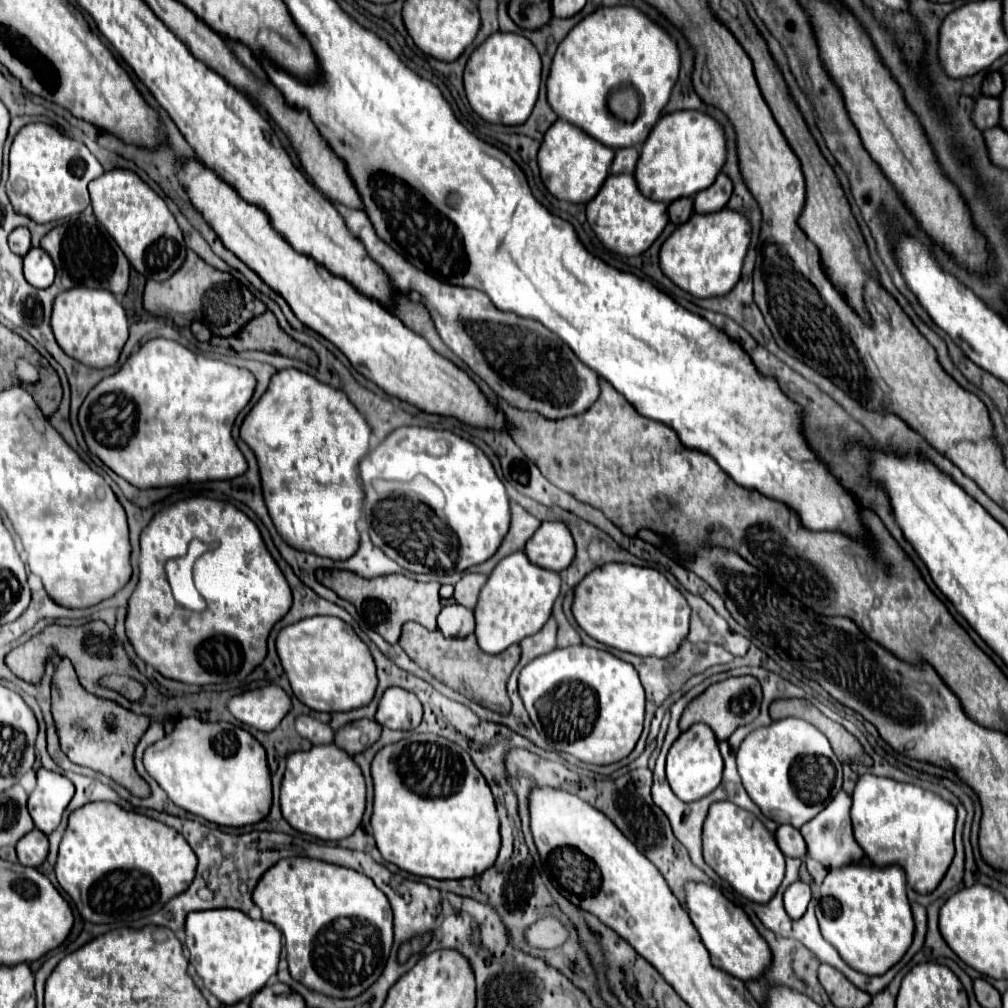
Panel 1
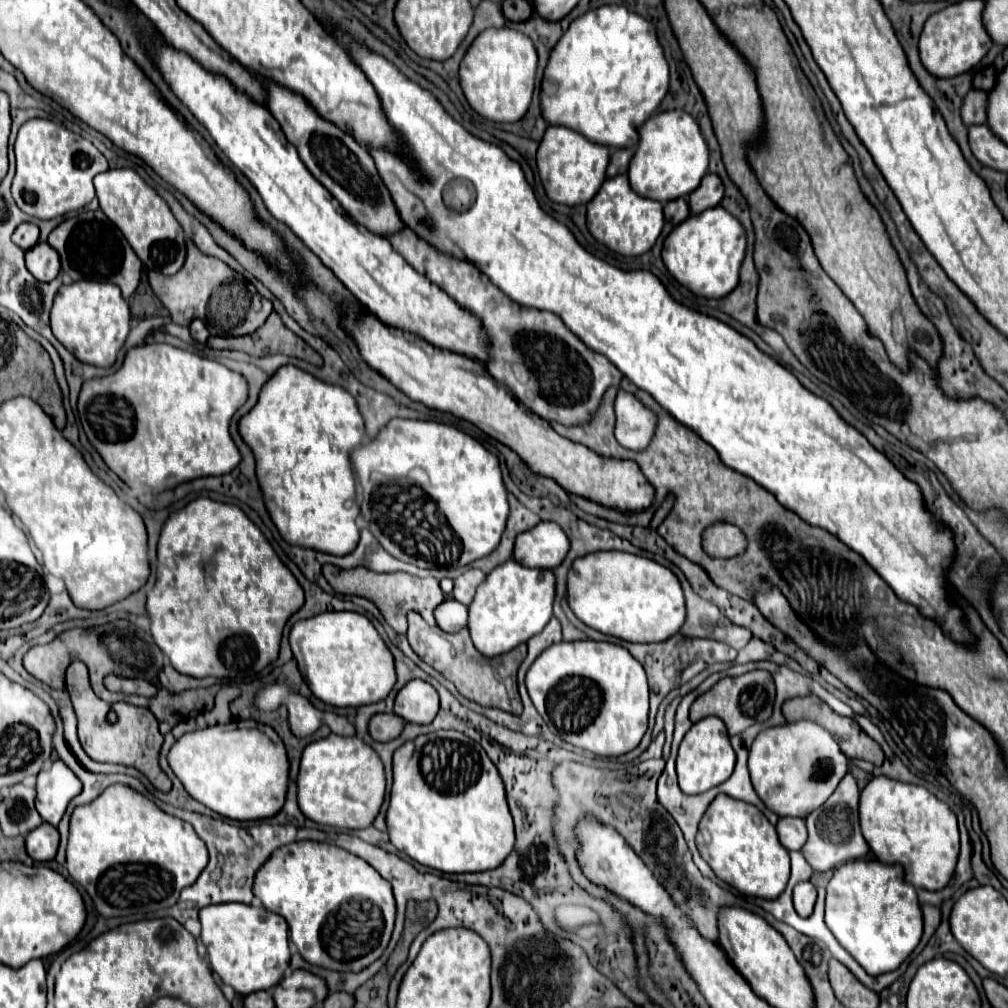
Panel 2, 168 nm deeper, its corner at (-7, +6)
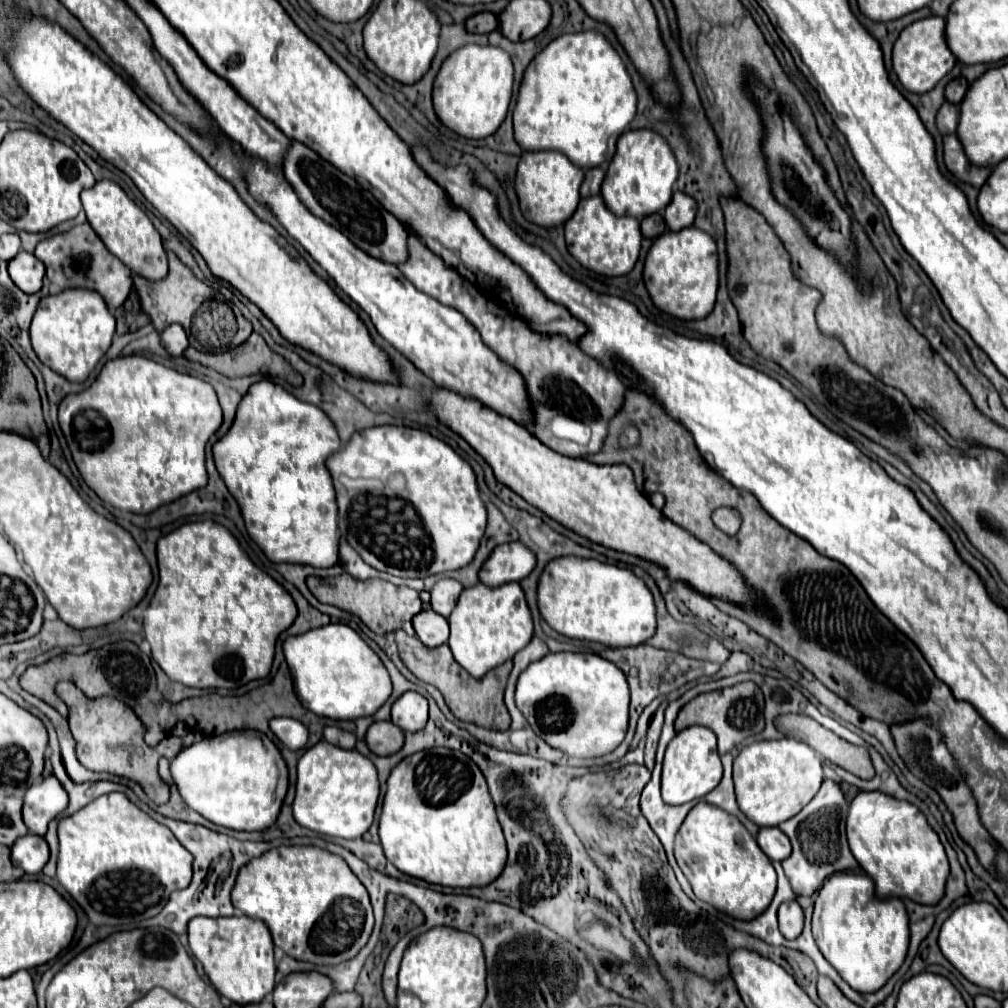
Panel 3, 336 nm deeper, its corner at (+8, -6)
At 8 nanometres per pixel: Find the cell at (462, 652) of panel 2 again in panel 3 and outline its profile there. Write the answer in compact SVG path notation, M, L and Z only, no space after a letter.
M401 629L395 631L395 639L397 639L399 657L405 663L405 667L419 681L435 685L441 691L441 695L445 697L445 703L453 711L455 717L481 725L481 727L487 727L487 729L493 729L493 731L505 731L509 727L511 719L509 719L509 713L503 703L503 691L505 691L507 675L513 667L513 661L505 661L503 665L491 669L483 679L475 679L475 677L469 677L469 673L453 659L449 645L439 645L435 649L429 649L417 637L409 637Z

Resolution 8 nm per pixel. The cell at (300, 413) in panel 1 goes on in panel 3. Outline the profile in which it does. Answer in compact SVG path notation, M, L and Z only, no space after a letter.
M273 381L253 383L231 429L213 445L215 465L237 499L247 533L269 561L333 567L339 557L337 501L325 459L341 449L331 419Z

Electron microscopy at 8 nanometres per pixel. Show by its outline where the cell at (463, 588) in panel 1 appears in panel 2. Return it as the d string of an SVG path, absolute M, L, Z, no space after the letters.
M468 569L466 573L462 573L460 577L454 579L454 591L452 597L464 605L470 605L476 593L476 587L484 581L484 573L480 569Z

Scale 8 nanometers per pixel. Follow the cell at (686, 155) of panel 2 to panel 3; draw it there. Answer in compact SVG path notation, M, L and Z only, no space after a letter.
M651 129L625 131L617 143L617 155L609 163L601 195L605 199L605 205L615 215L633 215L643 219L645 215L659 213L669 205L677 175L677 159L661 133Z

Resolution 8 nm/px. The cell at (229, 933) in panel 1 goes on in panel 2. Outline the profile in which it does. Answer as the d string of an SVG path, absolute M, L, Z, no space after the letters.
M222 903L200 909L200 923L202 923L202 943L208 949L212 971L216 971L226 985L232 985L236 993L250 995L254 991L272 989L276 987L276 983L280 983L284 971L290 965L288 923L280 915L270 913L266 909L254 909L252 905L244 903Z

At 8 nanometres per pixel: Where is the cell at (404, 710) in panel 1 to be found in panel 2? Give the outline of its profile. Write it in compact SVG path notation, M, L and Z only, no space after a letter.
M412 679L396 695L394 713L410 723L428 725L436 717L438 707L440 707L440 699L436 689L426 681Z

